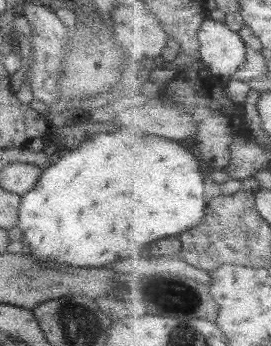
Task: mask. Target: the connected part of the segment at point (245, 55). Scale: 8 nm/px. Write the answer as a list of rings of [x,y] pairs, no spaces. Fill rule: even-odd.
[[[209,17],[199,31],[202,60],[209,70],[224,83],[230,83],[234,75],[249,61],[249,47],[241,33],[229,24]]]

